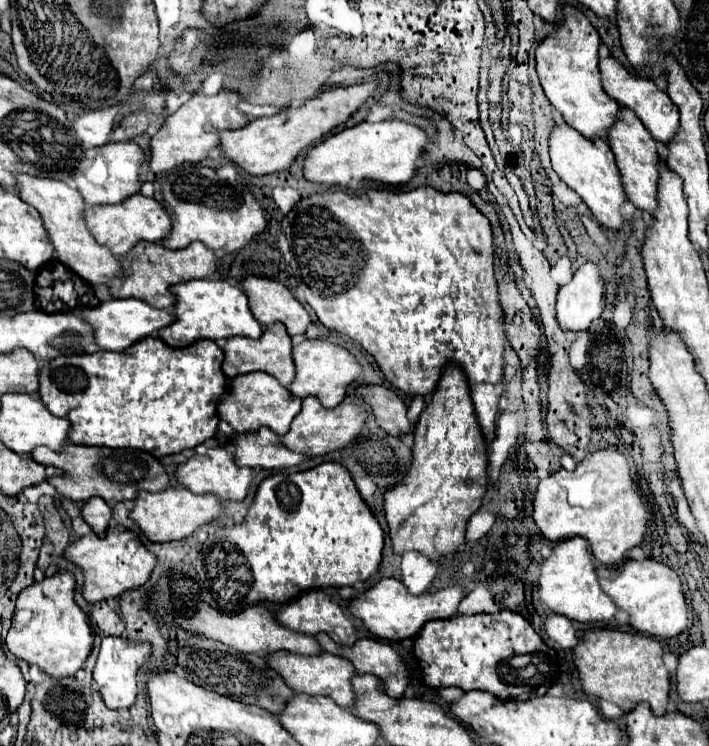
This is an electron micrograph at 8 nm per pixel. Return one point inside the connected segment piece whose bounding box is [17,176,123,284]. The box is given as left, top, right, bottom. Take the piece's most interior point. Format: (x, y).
(61, 207)

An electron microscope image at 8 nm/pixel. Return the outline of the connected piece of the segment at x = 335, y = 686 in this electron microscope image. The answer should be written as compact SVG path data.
M275 652L269 656L269 664L273 664L273 668L277 668L277 672L281 672L281 676L285 676L285 680L289 680L289 686L293 686L293 690L297 690L297 692L311 694L311 696L317 696L317 694L329 696L343 708L353 708L357 702L357 694L351 684L353 676L357 676L357 670L353 668L353 664L349 660L345 660L341 656L335 656L329 652L321 652L321 656Z

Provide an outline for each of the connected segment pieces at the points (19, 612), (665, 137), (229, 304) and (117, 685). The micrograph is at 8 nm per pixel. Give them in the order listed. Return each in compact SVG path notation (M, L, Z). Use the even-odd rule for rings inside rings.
M57 572L21 590L5 644L15 658L37 664L53 678L73 676L85 664L85 658L93 648L93 630L87 614L75 602L73 572Z
M601 58L599 62L599 70L601 70L601 80L603 80L603 88L605 92L619 102L619 106L625 106L629 110L633 110L637 114L637 118L645 124L645 128L653 134L655 140L669 144L675 136L677 136L677 128L679 128L679 110L675 108L675 104L671 102L669 96L665 96L665 92L661 92L655 82L645 80L645 78L633 78L615 58Z
M189 280L173 286L177 296L175 304L175 324L163 328L157 336L163 338L169 346L185 348L201 338L209 340L227 340L233 336L247 336L247 338L261 338L263 326L257 322L249 308L249 298L243 288L229 280Z
M107 636L101 642L101 652L95 668L93 668L93 680L99 686L99 692L105 700L105 706L111 710L119 708L131 708L137 700L137 672L149 662L151 658L151 644L149 642L131 642L123 636ZM107 656L107 660L105 660Z

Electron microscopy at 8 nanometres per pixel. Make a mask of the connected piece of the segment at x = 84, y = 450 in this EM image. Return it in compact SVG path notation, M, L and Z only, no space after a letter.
M73 444L69 452L49 452L49 448L39 448L31 458L43 464L61 468L65 476L61 476L61 480L49 480L49 484L53 484L61 496L77 502L79 500L85 502L89 498L99 496L109 506L115 506L117 502L123 502L123 500L135 500L139 490L163 492L171 486L171 478L167 474L167 468L161 464L161 460L143 450Z

